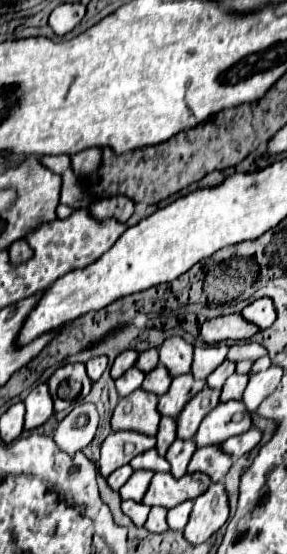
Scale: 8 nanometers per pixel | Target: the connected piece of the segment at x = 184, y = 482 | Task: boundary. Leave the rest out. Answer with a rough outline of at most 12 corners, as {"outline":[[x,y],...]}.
{"outline":[[167,472],[153,476],[143,498],[147,506],[175,508],[195,500],[211,484],[209,476]]}

